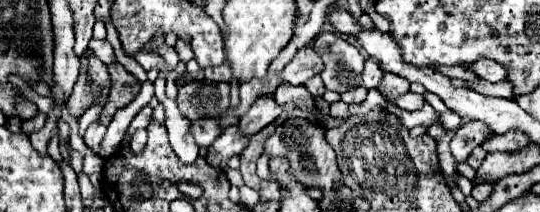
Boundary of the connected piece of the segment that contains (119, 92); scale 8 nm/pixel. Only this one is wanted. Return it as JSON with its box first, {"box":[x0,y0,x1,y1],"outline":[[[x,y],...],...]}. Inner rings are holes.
{"box":[99,61,141,125],"outline":[[[115,61],[115,63],[107,65],[107,69],[111,75],[111,93],[109,93],[109,99],[99,117],[99,123],[103,123],[103,125],[109,125],[115,111],[125,107],[141,89],[141,83],[121,63]]]}

